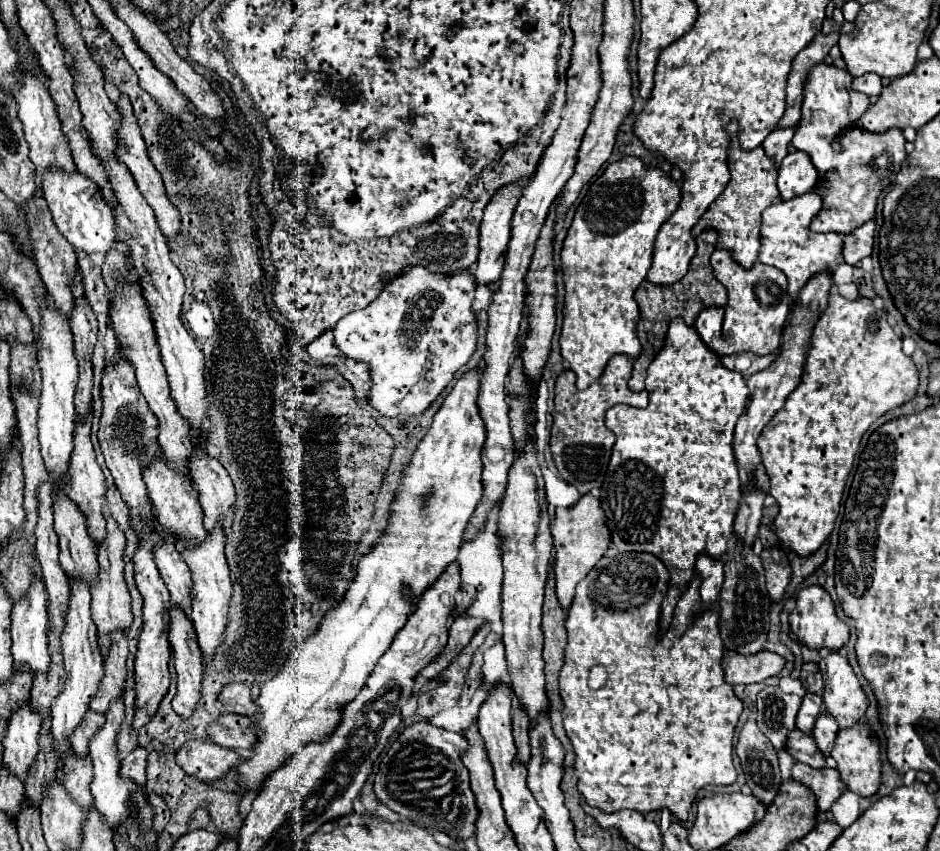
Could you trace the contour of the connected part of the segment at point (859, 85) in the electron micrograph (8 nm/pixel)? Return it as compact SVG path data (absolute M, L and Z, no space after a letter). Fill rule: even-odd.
M864 74L864 76L854 78L852 86L854 86L854 90L864 92L866 96L878 96L882 90L882 80L876 74Z

